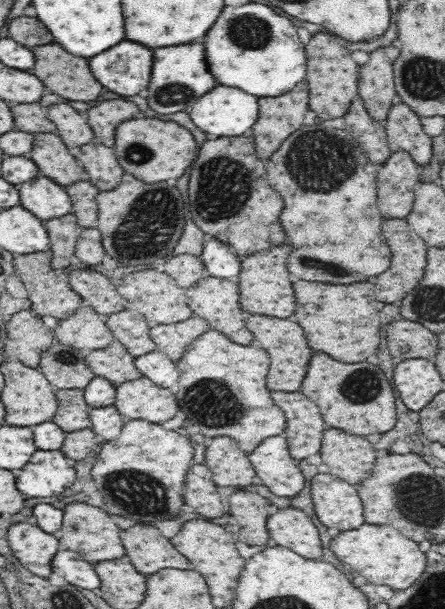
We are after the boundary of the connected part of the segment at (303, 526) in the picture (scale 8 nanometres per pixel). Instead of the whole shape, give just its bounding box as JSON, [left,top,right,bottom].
[268,509,322,560]

